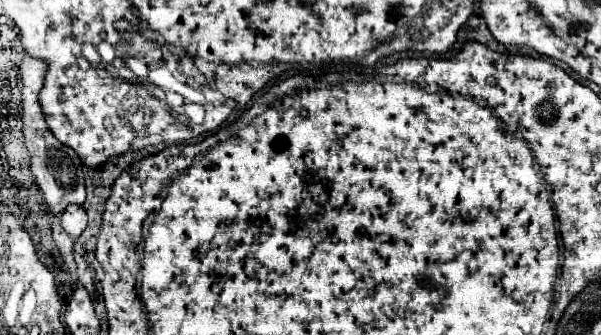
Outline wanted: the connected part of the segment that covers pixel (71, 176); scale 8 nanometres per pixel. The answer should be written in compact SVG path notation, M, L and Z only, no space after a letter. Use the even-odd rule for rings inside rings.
M24 54L20 74L22 74L22 136L24 136L26 150L30 154L30 170L32 170L32 176L36 180L38 188L44 194L48 212L52 216L58 216L70 204L82 206L84 200L86 200L82 162L72 148L64 146L62 142L58 142L54 138L54 134L46 126L42 108L38 104L38 92L42 90L42 82L44 82L44 74L46 74L46 62L38 62L38 60L30 58L28 54Z

